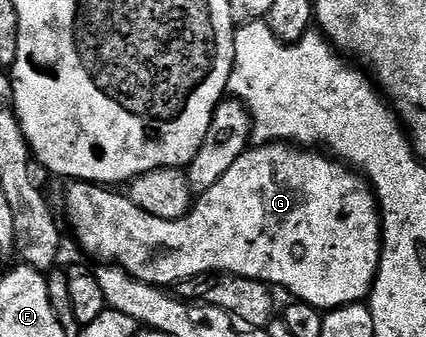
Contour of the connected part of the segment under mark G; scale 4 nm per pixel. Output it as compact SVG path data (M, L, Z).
M288 142L262 144L250 147L242 154L239 162L211 186L211 190L200 193L188 214L180 222L170 222L163 218L155 218L155 214L147 214L129 200L128 195L110 190L108 187L88 182L73 182L65 192L65 212L69 215L69 224L73 227L73 236L81 243L81 248L89 256L98 256L106 265L121 268L128 276L142 280L144 284L158 286L180 285L181 281L189 280L192 276L208 276L210 274L228 274L230 276L246 276L252 280L262 280L264 284L286 288L291 297L296 298L313 308L332 310L348 304L362 303L373 291L373 283L377 277L377 267L381 261L381 210L377 206L376 195L369 183L360 172L344 165L336 158L330 158L317 150L306 150Z

